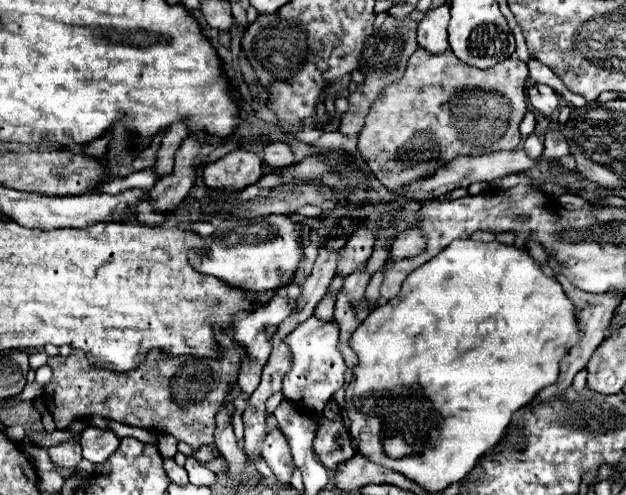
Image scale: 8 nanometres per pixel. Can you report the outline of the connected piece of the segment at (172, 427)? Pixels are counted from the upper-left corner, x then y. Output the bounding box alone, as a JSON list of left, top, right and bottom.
[44,326,242,452]

